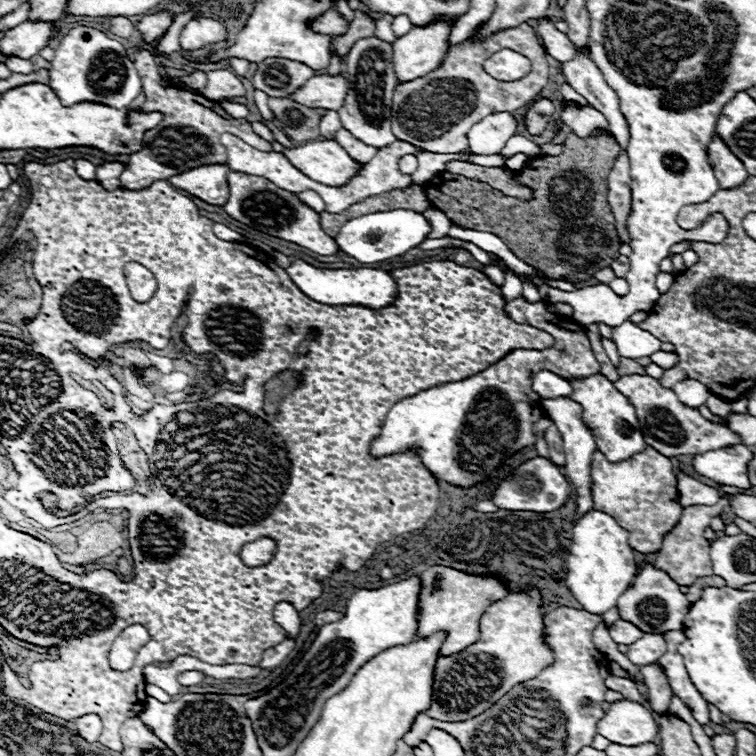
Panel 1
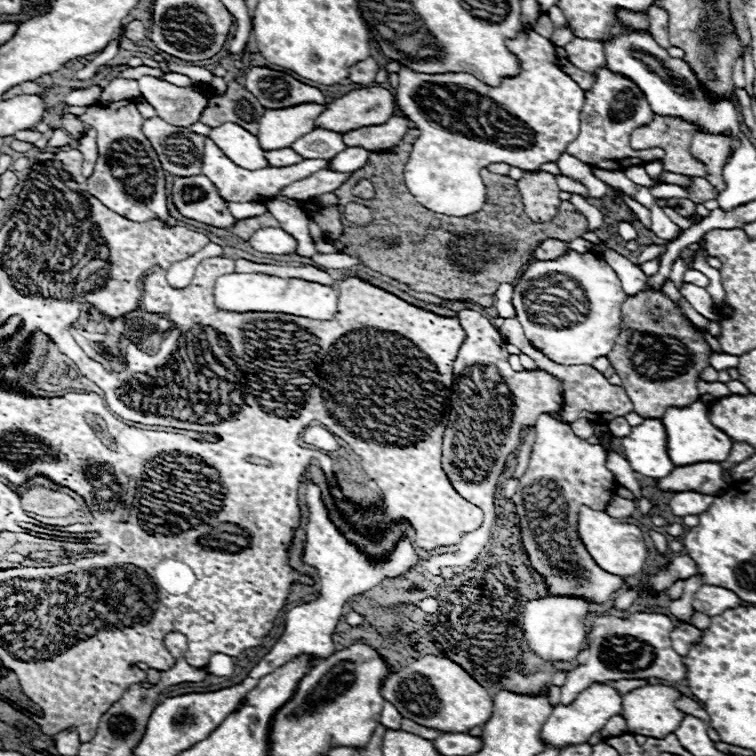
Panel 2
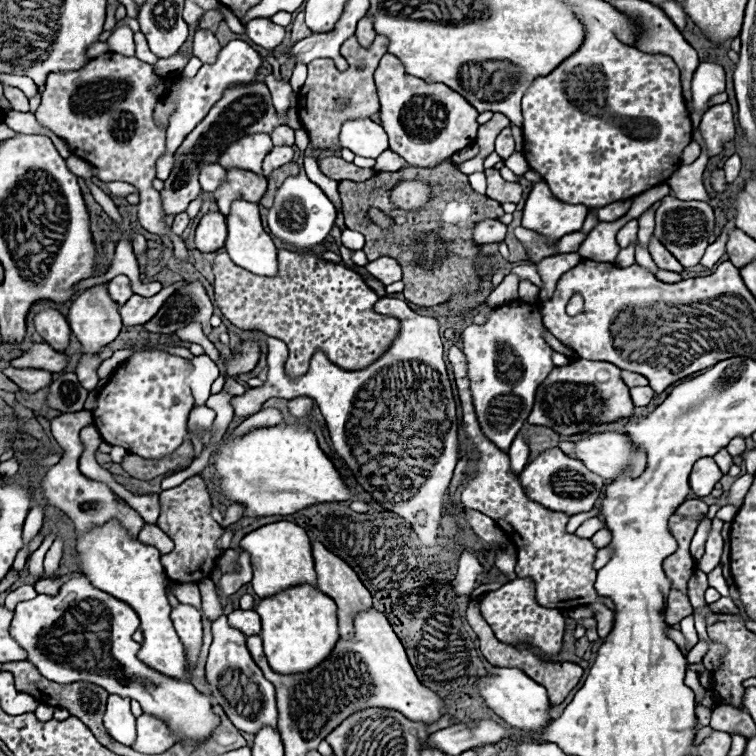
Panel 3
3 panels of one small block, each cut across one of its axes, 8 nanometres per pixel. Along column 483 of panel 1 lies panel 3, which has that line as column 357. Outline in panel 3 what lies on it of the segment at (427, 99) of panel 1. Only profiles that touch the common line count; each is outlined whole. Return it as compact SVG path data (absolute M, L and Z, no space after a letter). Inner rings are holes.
M376 36L374 44L370 48L362 48L356 38L348 38L342 48L340 54L348 60L350 68L346 72L340 72L334 66L334 60L330 58L320 58L308 64L308 78L306 84L300 88L298 96L298 118L302 122L302 128L308 132L308 136L312 138L312 146L314 148L342 148L338 142L340 136L340 128L346 120L352 118L370 118L372 114L380 112L380 102L378 102L378 94L376 94L376 86L374 86L374 70L378 68L378 60L386 54L386 38ZM362 62L364 66L358 68L356 64Z

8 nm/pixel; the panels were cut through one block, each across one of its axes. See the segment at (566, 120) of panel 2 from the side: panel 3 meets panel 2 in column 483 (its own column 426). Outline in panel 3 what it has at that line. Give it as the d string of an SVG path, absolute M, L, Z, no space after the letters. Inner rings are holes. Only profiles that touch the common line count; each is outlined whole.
M384 54L374 74L380 96L382 126L390 136L390 150L400 154L416 168L434 168L452 154L472 146L478 132L478 112L458 92L440 82L424 82L422 78L404 72L404 66L394 54ZM418 179L402 181L392 188L390 202L404 212L418 212L430 202L431 186Z

